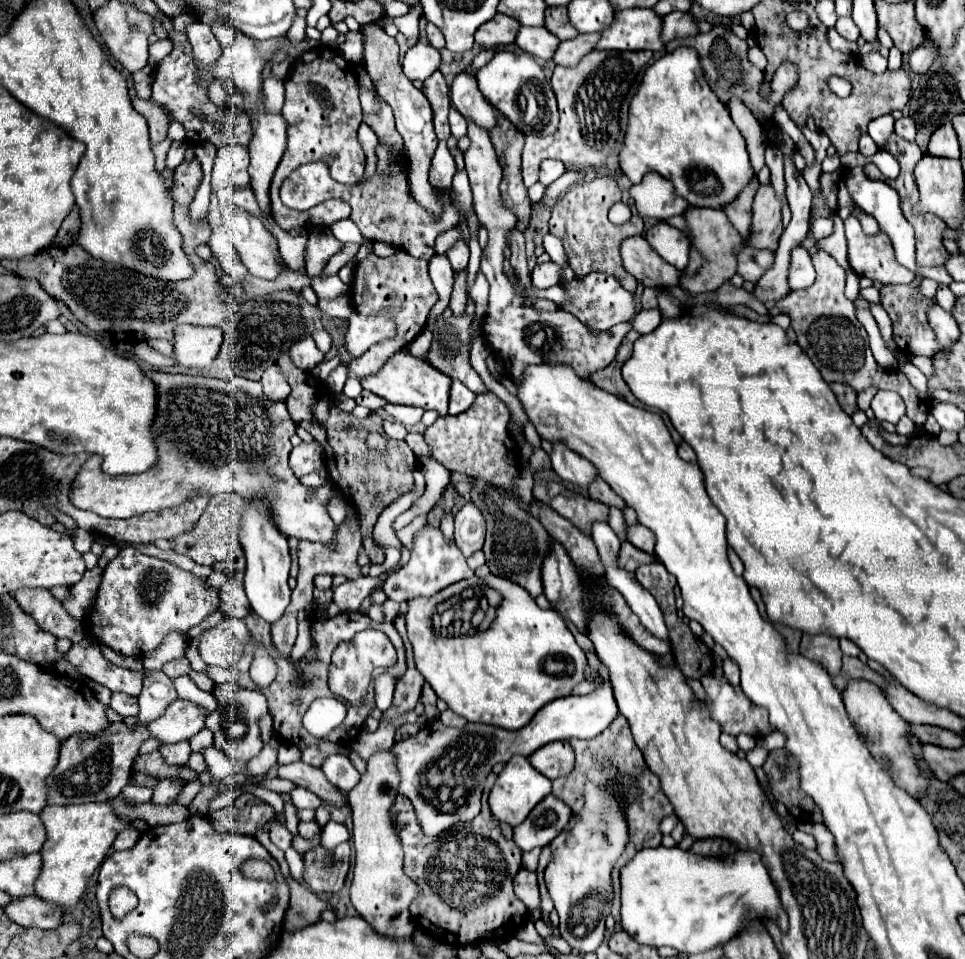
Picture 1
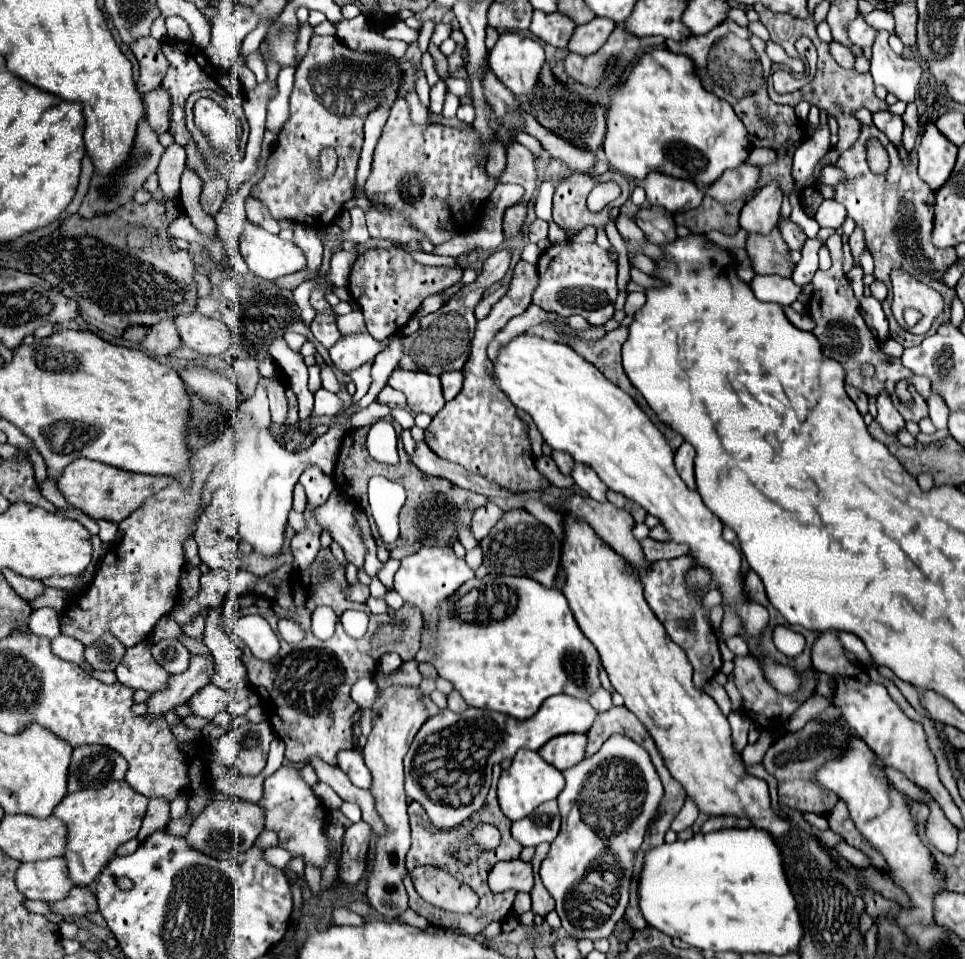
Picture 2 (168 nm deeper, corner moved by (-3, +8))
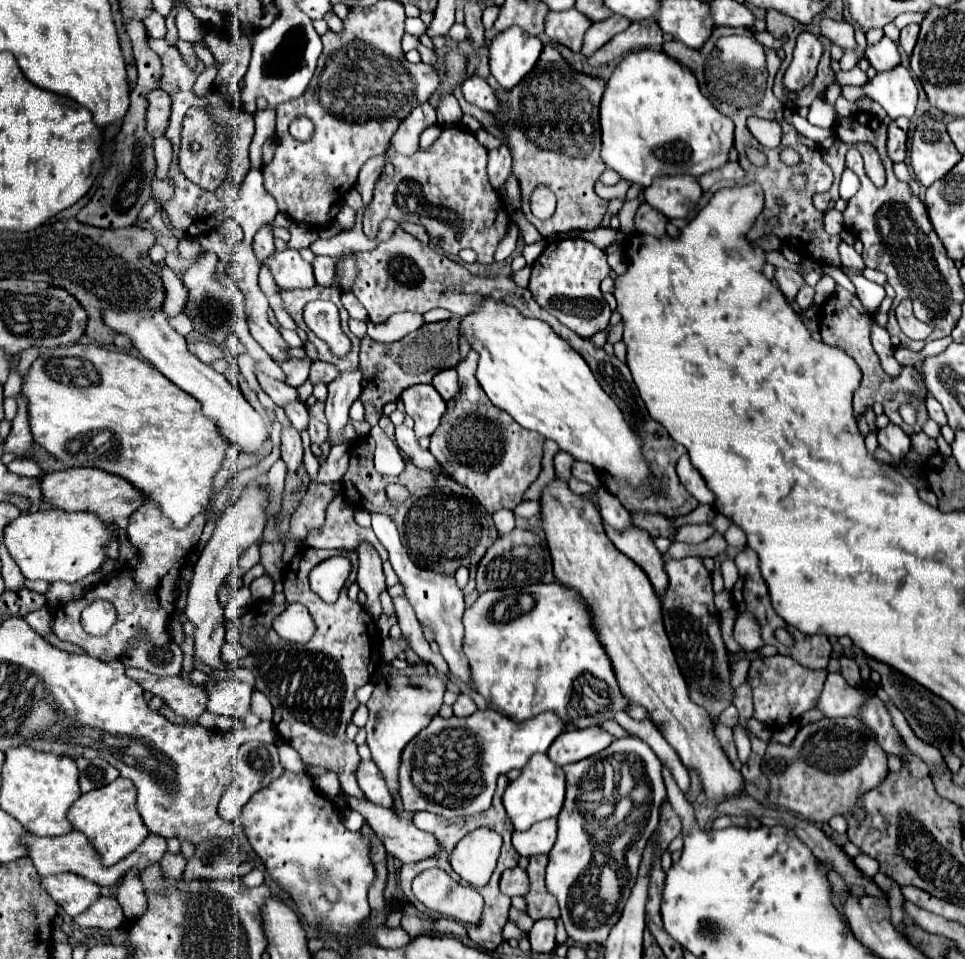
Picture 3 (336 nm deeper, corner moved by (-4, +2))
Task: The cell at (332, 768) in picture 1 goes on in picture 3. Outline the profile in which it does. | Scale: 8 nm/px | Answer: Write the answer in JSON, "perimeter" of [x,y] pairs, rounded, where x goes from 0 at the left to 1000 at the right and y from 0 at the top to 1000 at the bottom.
{"perimeter":[[[375,792],[371,803],[369,803],[369,813],[373,824],[377,826],[377,830],[394,840],[402,840],[406,843],[406,830],[400,822],[400,815],[394,807],[394,803],[390,801],[390,797],[385,792]]]}

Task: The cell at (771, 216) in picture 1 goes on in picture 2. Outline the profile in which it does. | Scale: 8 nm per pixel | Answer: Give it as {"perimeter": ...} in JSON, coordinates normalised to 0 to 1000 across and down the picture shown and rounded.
{"perimeter":[[[803,238],[795,246],[776,244],[774,265],[780,271],[780,282],[784,286],[807,286],[820,290],[824,275],[818,269],[818,259],[809,248],[809,242]]]}

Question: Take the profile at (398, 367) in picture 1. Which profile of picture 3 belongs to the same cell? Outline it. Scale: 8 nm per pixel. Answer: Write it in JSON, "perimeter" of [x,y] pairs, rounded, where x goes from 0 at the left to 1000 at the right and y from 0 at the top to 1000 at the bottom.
{"perimeter":[[[431,400],[423,403],[415,415],[421,423],[421,432],[429,438],[431,455],[448,455],[462,428],[462,419],[454,407],[448,400]]]}

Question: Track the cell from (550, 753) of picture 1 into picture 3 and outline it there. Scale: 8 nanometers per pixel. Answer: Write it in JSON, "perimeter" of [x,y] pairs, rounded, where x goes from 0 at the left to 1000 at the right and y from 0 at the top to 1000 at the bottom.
{"perimeter":[[[611,757],[605,761],[589,761],[587,765],[580,765],[576,774],[572,774],[568,782],[568,790],[576,799],[587,799],[601,795],[609,788],[620,786],[628,778],[632,778],[636,772],[634,765],[626,763],[620,757]]]}

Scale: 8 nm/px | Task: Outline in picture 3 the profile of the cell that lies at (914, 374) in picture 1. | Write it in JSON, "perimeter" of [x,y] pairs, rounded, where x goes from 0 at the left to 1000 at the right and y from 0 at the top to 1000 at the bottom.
{"perimeter":[[[962,413],[962,415],[960,415],[960,425],[962,425],[964,436],[966,436],[968,440],[972,440],[972,444],[978,444],[978,442],[980,442],[980,432],[978,432],[974,419],[972,419],[968,413]]]}

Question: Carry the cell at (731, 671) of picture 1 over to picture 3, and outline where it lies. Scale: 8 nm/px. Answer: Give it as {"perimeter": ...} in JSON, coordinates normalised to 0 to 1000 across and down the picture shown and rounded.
{"perimeter":[[[777,638],[765,640],[763,653],[761,653],[761,667],[771,680],[779,680],[791,674],[788,655],[783,651],[783,644]]]}

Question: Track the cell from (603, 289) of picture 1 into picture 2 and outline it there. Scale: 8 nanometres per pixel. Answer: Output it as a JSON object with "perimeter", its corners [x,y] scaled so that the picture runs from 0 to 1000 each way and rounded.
{"perimeter":[[[577,252],[565,259],[556,273],[559,296],[552,304],[552,317],[579,330],[604,330],[612,340],[623,340],[635,330],[639,311],[639,273],[619,254]]]}

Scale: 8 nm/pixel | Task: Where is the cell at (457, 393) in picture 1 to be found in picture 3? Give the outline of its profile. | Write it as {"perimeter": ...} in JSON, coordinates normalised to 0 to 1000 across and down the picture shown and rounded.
{"perimeter":[[[466,384],[466,386],[458,386],[456,390],[452,390],[450,392],[450,396],[448,396],[448,403],[456,409],[456,413],[464,419],[464,417],[468,417],[473,411],[475,411],[475,390],[473,390],[473,386],[470,384]]]}

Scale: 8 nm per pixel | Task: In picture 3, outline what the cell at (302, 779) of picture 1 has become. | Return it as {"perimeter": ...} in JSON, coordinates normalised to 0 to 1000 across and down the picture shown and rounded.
{"perimeter":[[[359,830],[361,832],[361,840],[363,845],[369,845],[377,851],[379,859],[390,868],[390,872],[396,876],[396,880],[400,882],[400,888],[408,895],[412,895],[415,899],[433,899],[439,895],[446,895],[450,891],[456,888],[456,880],[452,878],[452,874],[439,865],[433,865],[425,855],[412,851],[406,843],[398,843],[398,840],[390,840],[383,834],[373,834],[367,830]]]}

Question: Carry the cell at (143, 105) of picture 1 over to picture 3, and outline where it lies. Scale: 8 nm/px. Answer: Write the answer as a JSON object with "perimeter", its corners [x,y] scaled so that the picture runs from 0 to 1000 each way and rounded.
{"perimeter":[[[158,94],[153,98],[153,117],[151,117],[151,136],[158,144],[170,142],[170,136],[174,133],[176,123],[176,102],[170,98],[170,94]]]}

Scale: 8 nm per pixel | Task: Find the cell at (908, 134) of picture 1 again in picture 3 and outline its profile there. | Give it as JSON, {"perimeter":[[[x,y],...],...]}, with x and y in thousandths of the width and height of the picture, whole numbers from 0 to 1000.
{"perimeter":[[[931,123],[920,131],[920,161],[924,169],[935,169],[939,165],[939,148],[941,148],[941,123]]]}

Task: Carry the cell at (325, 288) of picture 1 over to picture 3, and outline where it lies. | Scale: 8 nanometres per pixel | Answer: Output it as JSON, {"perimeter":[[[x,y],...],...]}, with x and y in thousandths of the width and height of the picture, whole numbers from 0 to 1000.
{"perimeter":[[[356,304],[354,307],[354,317],[356,317],[356,321],[361,323],[361,327],[365,330],[365,332],[371,332],[371,334],[381,334],[381,327],[377,325],[377,319],[367,311],[367,307],[363,307],[363,304]]]}

